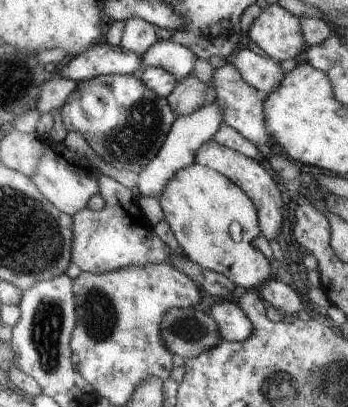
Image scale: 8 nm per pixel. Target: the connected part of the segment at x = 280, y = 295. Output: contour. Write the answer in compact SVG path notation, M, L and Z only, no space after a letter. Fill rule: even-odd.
M269 278L259 287L258 293L267 302L267 306L276 307L286 317L292 318L303 309L301 297L289 282L283 283L283 281Z

